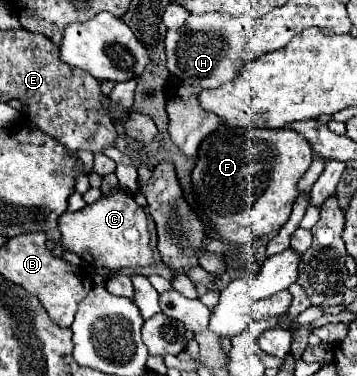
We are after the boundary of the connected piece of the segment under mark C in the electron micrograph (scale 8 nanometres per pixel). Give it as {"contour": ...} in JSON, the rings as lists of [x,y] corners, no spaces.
{"contour":[[[121,187],[113,189],[109,195],[101,195],[95,203],[85,205],[81,211],[63,213],[59,217],[59,231],[63,235],[65,249],[77,253],[89,265],[109,269],[151,265],[145,211],[133,201],[133,195]]]}

